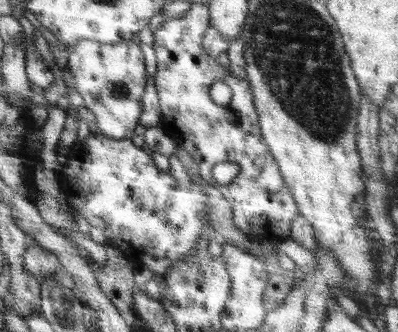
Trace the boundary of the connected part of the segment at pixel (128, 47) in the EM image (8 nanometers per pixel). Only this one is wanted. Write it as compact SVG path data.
M84 39L65 45L69 54L65 69L73 74L73 87L84 99L84 107L96 116L100 133L115 140L131 139L139 125L148 77L140 45L132 39L114 44Z

